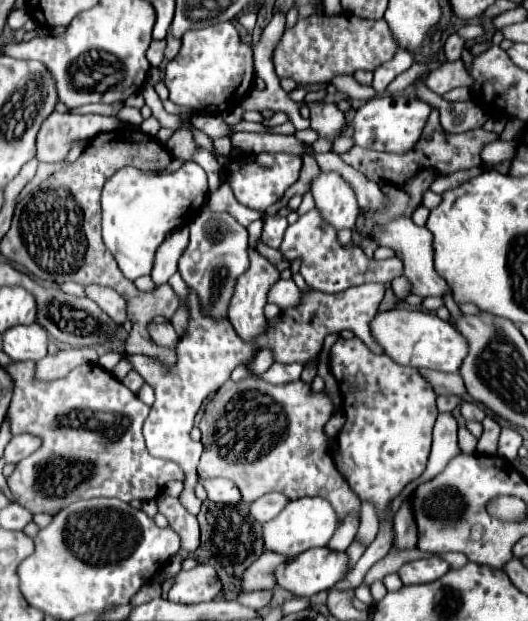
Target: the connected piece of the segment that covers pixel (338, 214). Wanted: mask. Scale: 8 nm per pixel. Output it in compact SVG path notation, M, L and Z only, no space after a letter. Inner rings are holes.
M322 172L312 182L312 196L316 210L320 216L324 216L324 220L328 220L328 224L332 224L336 230L354 228L358 202L354 190L336 172Z

